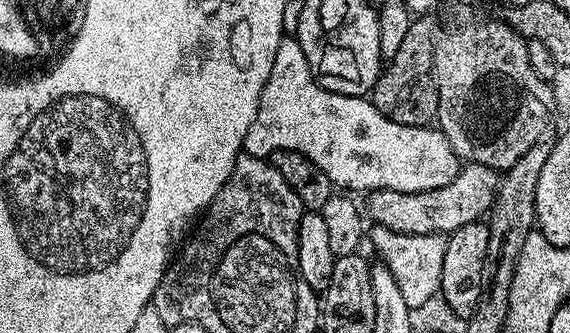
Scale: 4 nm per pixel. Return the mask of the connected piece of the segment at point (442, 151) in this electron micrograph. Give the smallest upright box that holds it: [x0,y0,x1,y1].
[243,38,461,194]

